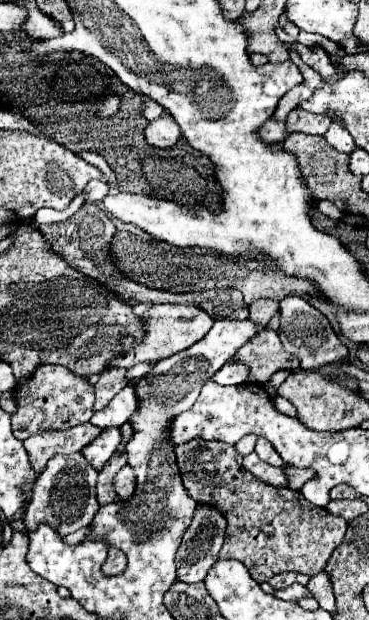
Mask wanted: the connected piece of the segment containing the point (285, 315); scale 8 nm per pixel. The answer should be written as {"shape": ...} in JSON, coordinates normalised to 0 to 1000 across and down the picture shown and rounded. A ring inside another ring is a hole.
{"shape":[[[808,476],[770,479],[759,485],[759,511],[764,511],[759,531],[753,531],[759,550],[775,566],[797,569],[813,579],[813,595],[846,598],[943,576],[943,560],[916,547],[894,518],[862,498],[851,498],[829,482]]]}

